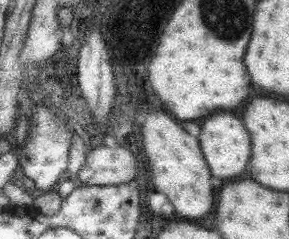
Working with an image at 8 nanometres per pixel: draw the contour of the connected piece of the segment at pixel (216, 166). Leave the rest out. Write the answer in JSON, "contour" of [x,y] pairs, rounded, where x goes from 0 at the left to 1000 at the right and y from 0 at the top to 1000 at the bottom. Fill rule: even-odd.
{"contour":[[[775,469],[740,477],[706,502],[699,544],[678,556],[692,573],[692,603],[706,603],[706,653],[720,653],[720,686],[734,686],[734,736],[803,745],[830,736],[851,711],[851,686],[865,669],[865,561],[817,485]]]}

